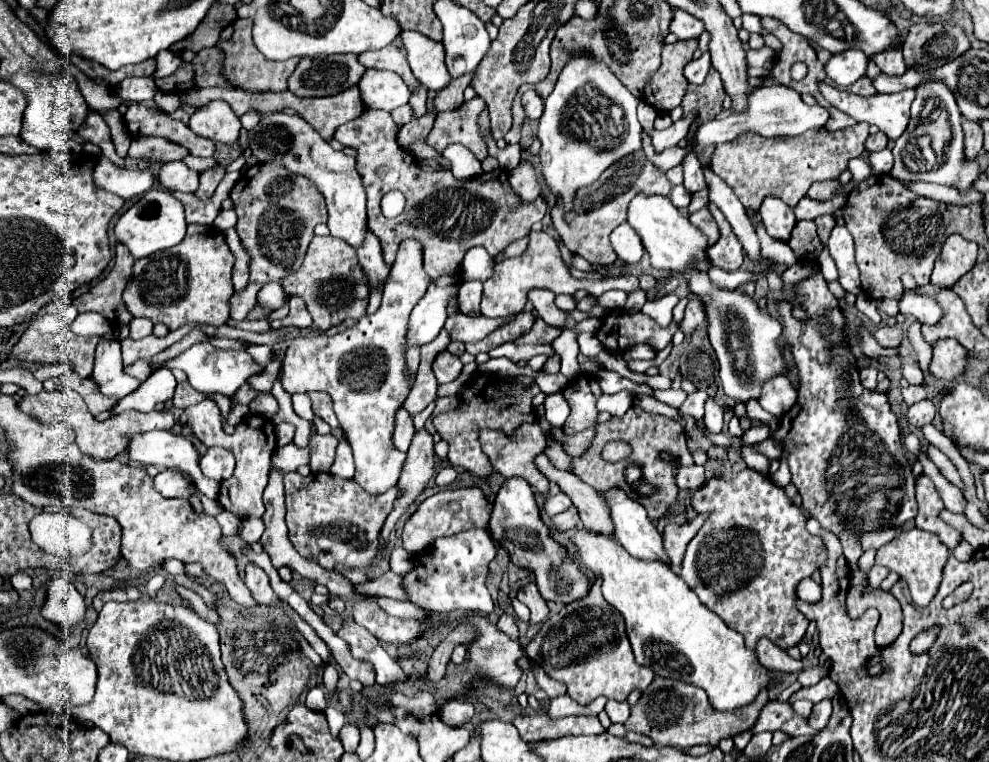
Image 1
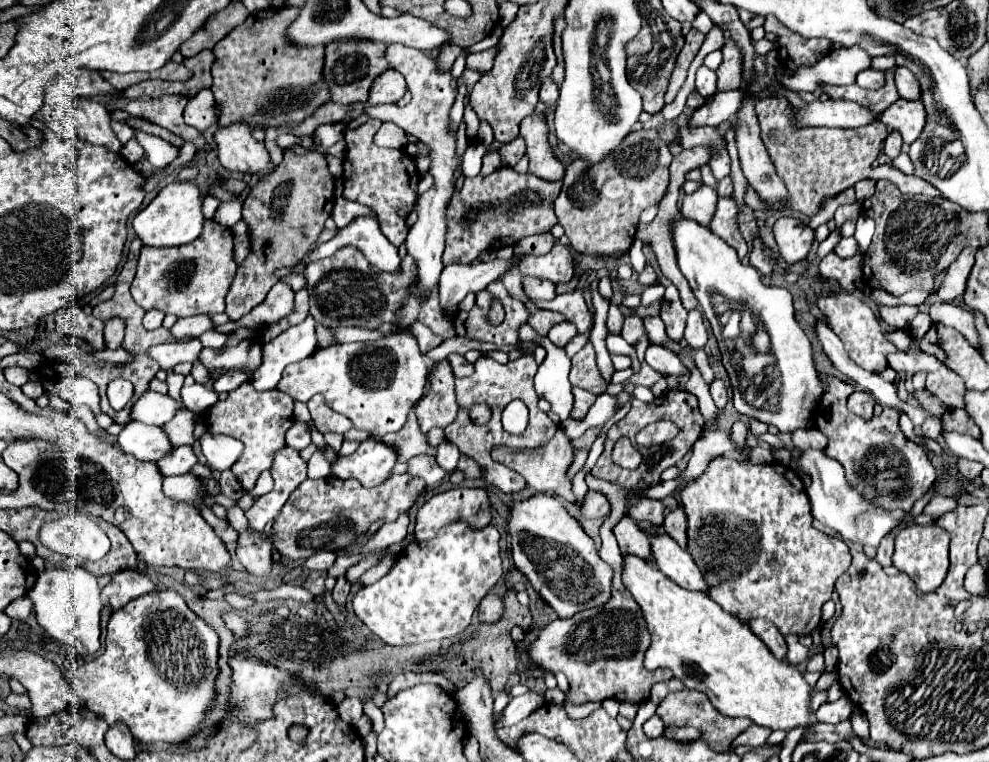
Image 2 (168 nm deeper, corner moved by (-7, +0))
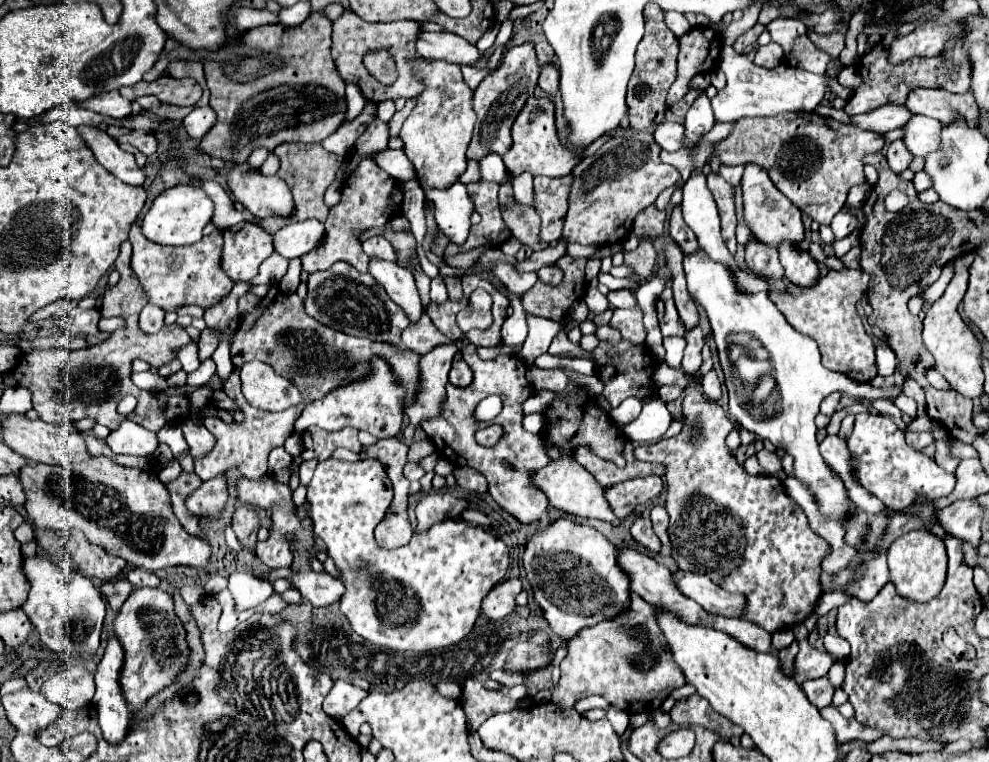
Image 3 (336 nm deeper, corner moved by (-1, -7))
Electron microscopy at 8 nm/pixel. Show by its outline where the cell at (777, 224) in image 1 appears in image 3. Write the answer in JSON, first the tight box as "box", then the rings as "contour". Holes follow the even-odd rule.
{"box":[777,241,819,287],"contour":[[[783,241],[783,245],[779,245],[777,251],[779,251],[779,261],[785,269],[785,277],[791,283],[801,287],[813,287],[817,283],[819,267],[807,251],[801,251],[795,245],[787,245],[787,241]]]}

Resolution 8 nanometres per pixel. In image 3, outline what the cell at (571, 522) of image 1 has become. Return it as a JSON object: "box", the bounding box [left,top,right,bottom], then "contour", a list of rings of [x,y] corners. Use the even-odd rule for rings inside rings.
{"box":[605,477,663,519],"contour":[[[637,477],[609,487],[605,491],[605,497],[615,517],[625,519],[637,505],[659,497],[661,489],[663,489],[661,477]]]}

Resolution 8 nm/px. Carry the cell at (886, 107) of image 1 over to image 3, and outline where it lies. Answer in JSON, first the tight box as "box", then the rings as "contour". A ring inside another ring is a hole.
{"box":[901,113,941,157],"contour":[[[917,113],[911,115],[911,121],[907,121],[907,125],[903,125],[901,131],[903,131],[903,143],[907,145],[907,151],[911,155],[925,157],[927,153],[939,149],[941,121]]]}

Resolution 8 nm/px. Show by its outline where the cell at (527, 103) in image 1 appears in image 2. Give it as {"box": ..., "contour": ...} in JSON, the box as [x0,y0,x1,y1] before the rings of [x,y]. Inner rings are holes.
{"box":[539,78,559,104],"contour":[[[547,78],[547,80],[543,82],[541,92],[539,92],[539,98],[541,98],[545,104],[555,104],[555,102],[557,102],[557,98],[559,98],[559,88],[557,88],[557,84],[555,84],[551,78]]]}

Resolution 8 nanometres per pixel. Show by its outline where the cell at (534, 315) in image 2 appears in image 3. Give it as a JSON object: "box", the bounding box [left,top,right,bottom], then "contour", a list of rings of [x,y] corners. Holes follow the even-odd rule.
{"box":[523,257,587,321],"contour":[[[561,257],[557,265],[563,269],[565,279],[563,285],[551,287],[541,281],[533,285],[523,297],[523,309],[529,315],[545,317],[551,321],[563,321],[569,313],[569,307],[573,301],[583,295],[583,283],[585,283],[585,263],[587,259],[573,259],[573,257]]]}

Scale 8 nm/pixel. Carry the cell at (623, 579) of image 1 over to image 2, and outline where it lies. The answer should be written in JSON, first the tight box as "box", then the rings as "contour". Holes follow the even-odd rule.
{"box":[623,556,817,736],"contour":[[[637,556],[625,558],[625,570],[623,570],[623,582],[627,590],[633,594],[633,598],[639,602],[649,632],[653,636],[653,642],[649,650],[645,652],[645,668],[669,668],[673,670],[673,676],[683,680],[687,688],[701,690],[709,696],[713,706],[731,718],[749,718],[757,726],[765,726],[769,730],[783,730],[791,732],[793,728],[805,728],[803,736],[817,724],[811,716],[811,686],[805,682],[803,674],[789,662],[777,660],[767,646],[749,630],[747,624],[741,624],[733,614],[727,614],[713,602],[707,594],[701,592],[689,592],[681,586],[677,586],[671,578],[661,574],[655,564],[645,562]]]}

